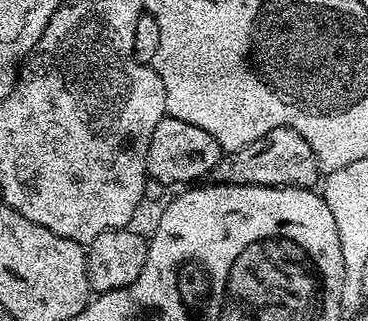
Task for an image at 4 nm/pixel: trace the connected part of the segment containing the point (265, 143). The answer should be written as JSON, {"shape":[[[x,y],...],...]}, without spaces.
{"shape":[[[277,128],[272,130],[269,136],[252,142],[246,148],[227,151],[210,171],[209,179],[216,184],[236,186],[313,189],[319,183],[318,176],[320,180],[320,169],[312,146],[308,146],[306,139],[296,130]]]}

